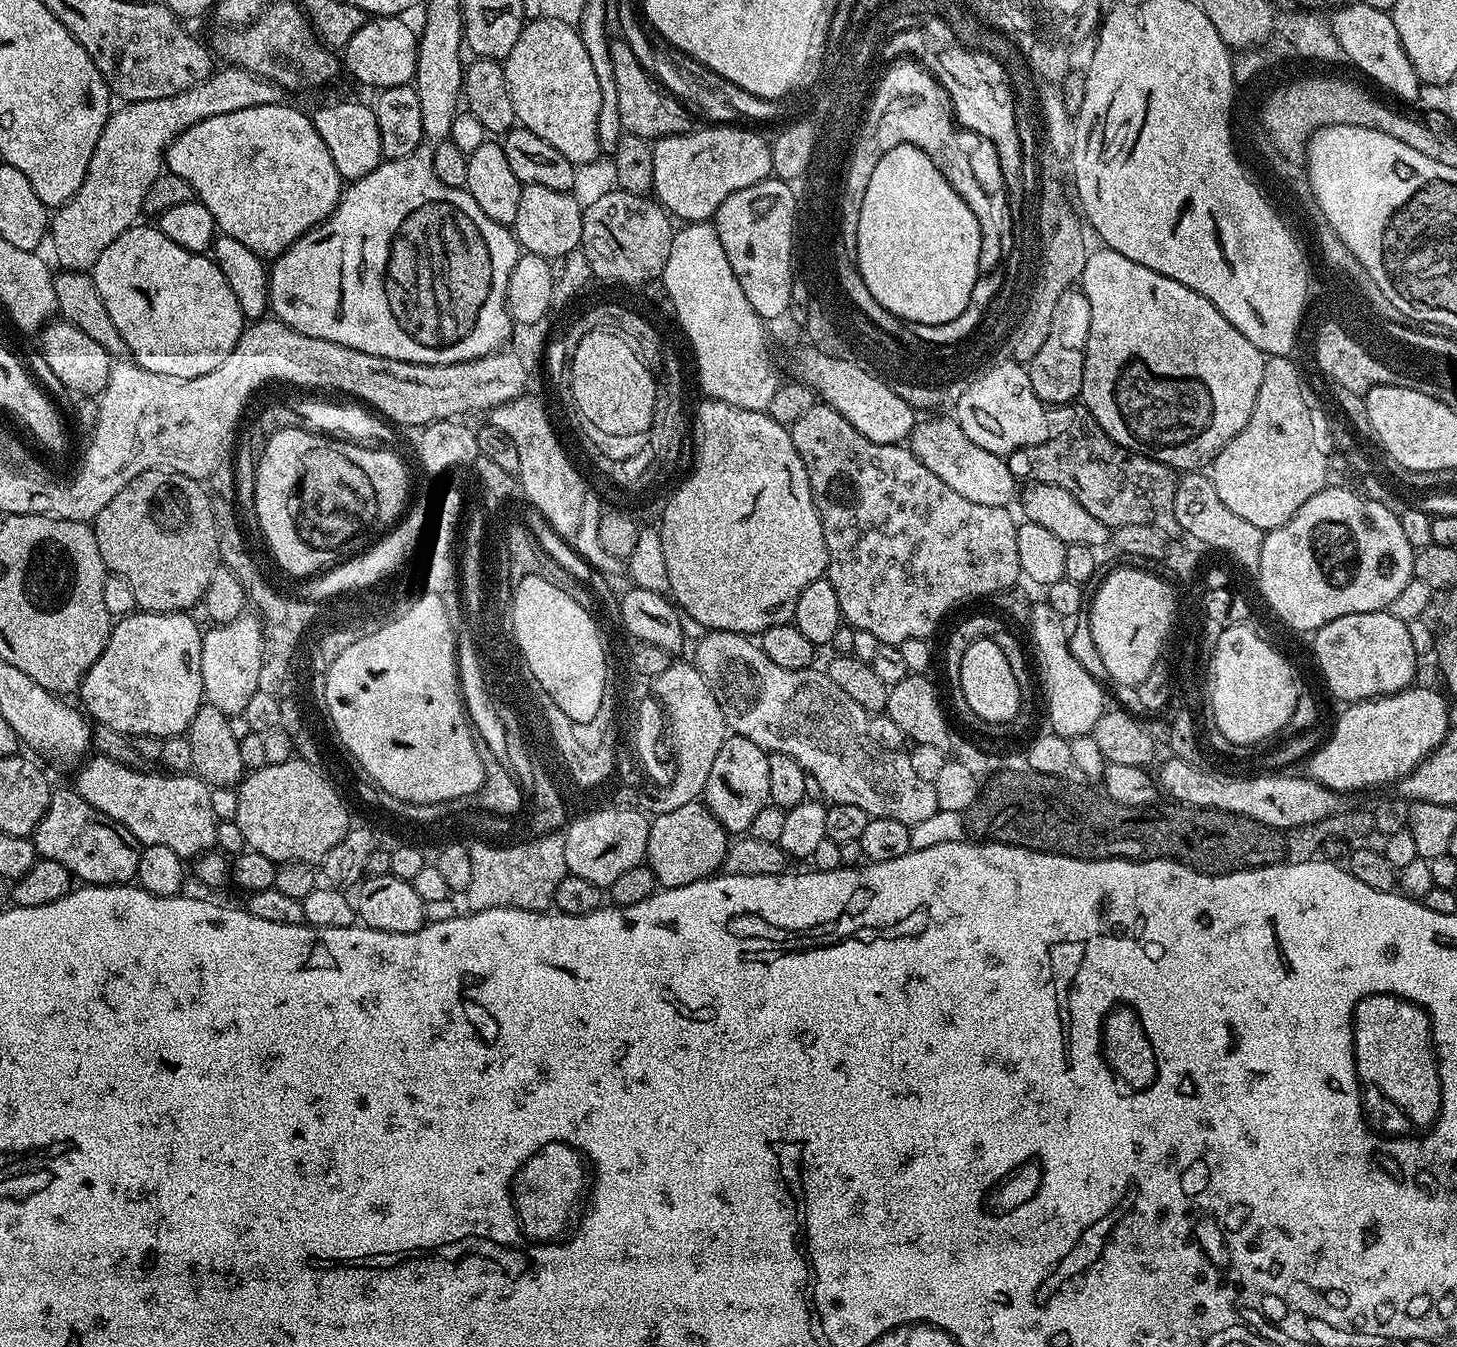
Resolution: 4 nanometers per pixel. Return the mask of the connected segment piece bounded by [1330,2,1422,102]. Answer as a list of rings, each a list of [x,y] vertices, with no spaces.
[[[1363,2],[1348,4],[1340,8],[1330,18],[1330,36],[1336,39],[1340,52],[1358,61],[1358,66],[1368,67],[1370,78],[1381,89],[1393,92],[1401,101],[1412,102],[1422,91],[1422,85],[1402,42],[1398,38],[1398,30],[1394,30],[1394,22],[1388,12],[1378,10],[1374,6],[1366,6]]]

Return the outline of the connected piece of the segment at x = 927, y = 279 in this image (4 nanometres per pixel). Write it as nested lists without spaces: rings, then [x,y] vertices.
[[[899,144],[882,154],[868,184],[865,212],[860,216],[860,268],[866,270],[874,302],[908,326],[938,326],[958,318],[982,275],[978,266],[980,231],[974,210],[953,190],[935,160],[912,144]]]

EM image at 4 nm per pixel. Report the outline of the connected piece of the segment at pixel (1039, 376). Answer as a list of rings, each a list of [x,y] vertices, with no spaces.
[[[1073,286],[1067,292],[1063,292],[1058,298],[1058,306],[1054,306],[1054,318],[1052,319],[1052,333],[1042,342],[1042,348],[1034,358],[1028,361],[1026,367],[1030,374],[1030,386],[1034,386],[1038,398],[1045,405],[1068,404],[1079,397],[1082,390],[1082,374],[1084,373],[1084,351],[1088,345],[1088,323],[1090,322],[1090,302],[1086,294],[1079,287]]]

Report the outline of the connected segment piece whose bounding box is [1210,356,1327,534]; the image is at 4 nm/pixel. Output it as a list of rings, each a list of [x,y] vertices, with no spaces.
[[[1269,356],[1265,359],[1262,386],[1258,386],[1258,398],[1254,402],[1250,422],[1242,426],[1240,433],[1212,459],[1210,465],[1212,485],[1214,490],[1218,490],[1222,503],[1233,514],[1258,526],[1266,534],[1290,522],[1300,507],[1327,485],[1327,452],[1316,445],[1312,437],[1311,420],[1308,420],[1307,409],[1300,399],[1297,379],[1302,368],[1294,361],[1292,356]]]

